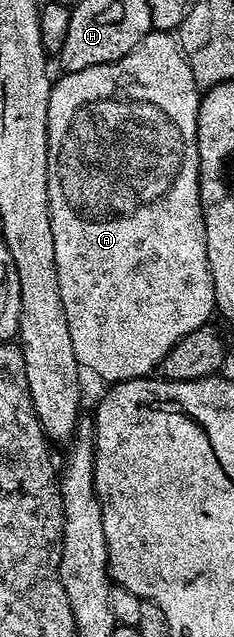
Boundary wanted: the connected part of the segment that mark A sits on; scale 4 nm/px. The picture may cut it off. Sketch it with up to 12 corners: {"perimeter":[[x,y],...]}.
{"perimeter":[[174,32],[47,115],[80,366],[154,374],[212,320],[201,90]]}

